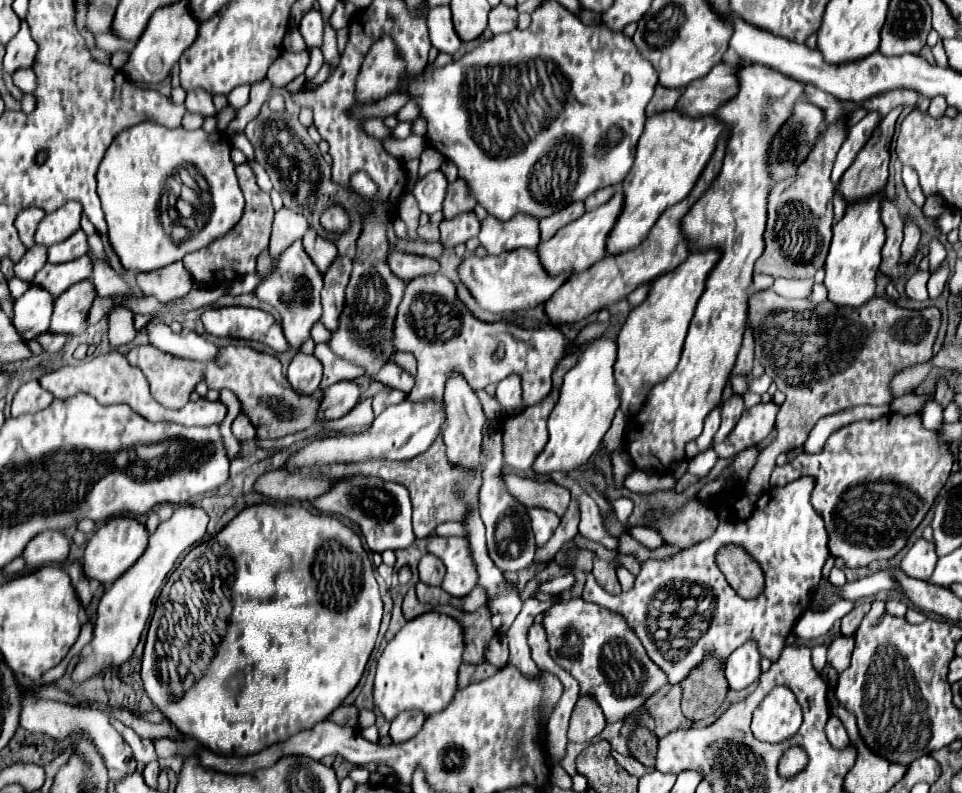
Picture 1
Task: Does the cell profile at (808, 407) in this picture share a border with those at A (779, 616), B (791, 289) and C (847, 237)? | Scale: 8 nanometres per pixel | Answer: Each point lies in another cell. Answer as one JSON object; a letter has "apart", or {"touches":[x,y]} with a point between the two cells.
{"A":{"touches":[750,471]},"B":{"touches":[785,296]},"C":{"touches":[849,306]}}

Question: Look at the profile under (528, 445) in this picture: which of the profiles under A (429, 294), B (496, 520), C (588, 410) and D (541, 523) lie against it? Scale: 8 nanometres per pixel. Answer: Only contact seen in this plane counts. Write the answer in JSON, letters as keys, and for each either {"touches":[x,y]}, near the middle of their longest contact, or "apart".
{"A":{"touches":[540,401]},"B":{"touches":[502,443]},"C":{"touches":[547,431]},"D":"apart"}

